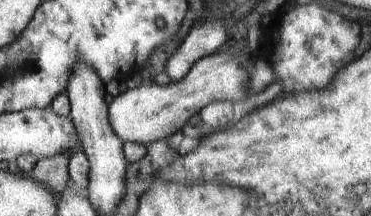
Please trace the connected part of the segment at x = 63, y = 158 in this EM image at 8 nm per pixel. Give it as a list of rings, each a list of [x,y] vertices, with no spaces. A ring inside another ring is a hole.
[[[65,151],[61,155],[53,155],[47,159],[38,158],[30,177],[34,181],[47,185],[51,191],[60,194],[65,189],[67,180],[70,179],[68,161],[71,154],[71,151]]]

